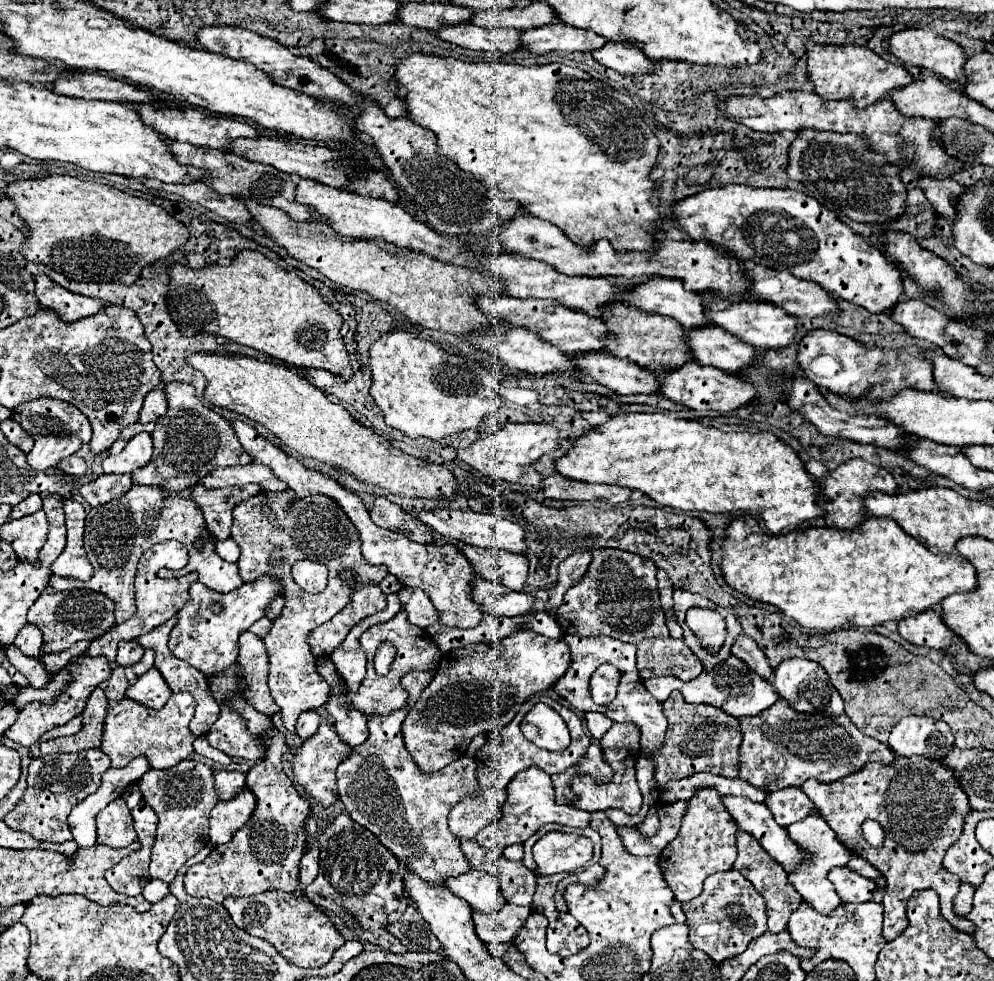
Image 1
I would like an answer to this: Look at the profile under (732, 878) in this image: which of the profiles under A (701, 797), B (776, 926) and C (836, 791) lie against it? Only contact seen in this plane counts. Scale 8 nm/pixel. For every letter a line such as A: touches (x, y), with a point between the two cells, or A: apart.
A: touches (704, 882)
B: touches (756, 891)
C: apart

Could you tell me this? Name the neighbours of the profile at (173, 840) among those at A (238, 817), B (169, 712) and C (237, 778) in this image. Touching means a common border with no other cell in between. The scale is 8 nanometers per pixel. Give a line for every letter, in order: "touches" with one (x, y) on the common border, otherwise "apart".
A: touches (208, 822)
B: touches (172, 766)
C: touches (214, 786)

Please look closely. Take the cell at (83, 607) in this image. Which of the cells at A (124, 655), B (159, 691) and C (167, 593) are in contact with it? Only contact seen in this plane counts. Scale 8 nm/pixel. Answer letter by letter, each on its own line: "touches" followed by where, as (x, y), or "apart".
A: apart
B: apart
C: touches (103, 633)

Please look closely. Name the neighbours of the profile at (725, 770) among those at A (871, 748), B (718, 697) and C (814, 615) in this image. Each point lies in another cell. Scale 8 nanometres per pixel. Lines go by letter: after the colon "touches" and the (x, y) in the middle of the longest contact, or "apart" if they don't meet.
A: touches (740, 746)
B: touches (700, 703)
C: apart

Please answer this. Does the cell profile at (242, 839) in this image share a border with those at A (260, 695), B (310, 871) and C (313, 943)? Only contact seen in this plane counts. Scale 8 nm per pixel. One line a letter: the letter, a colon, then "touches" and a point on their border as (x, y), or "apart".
A: touches (254, 707)
B: touches (299, 868)
C: touches (257, 893)

